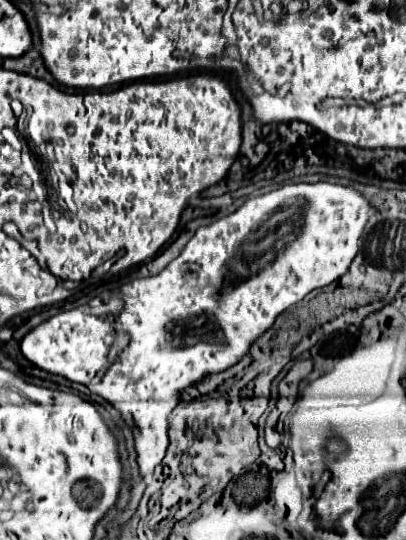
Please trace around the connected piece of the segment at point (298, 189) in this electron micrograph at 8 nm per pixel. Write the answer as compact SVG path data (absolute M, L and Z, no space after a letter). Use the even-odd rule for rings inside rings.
M333 183L283 185L277 191L247 199L231 215L199 227L181 255L161 273L137 278L112 291L103 291L87 304L39 323L23 337L21 351L39 369L87 385L93 393L105 397L119 409L123 419L133 419L133 425L143 431L135 443L137 463L143 477L149 481L153 469L165 457L169 445L169 417L181 401L181 391L201 383L211 373L221 373L239 363L249 353L251 345L273 327L277 315L301 301L313 289L343 277L359 251L359 237L371 211L371 203L357 189ZM295 209L307 209L305 215L301 215L301 221L297 219ZM119 330L127 333L131 342L117 355L117 363L105 371L101 381L93 383L103 369L105 355Z

